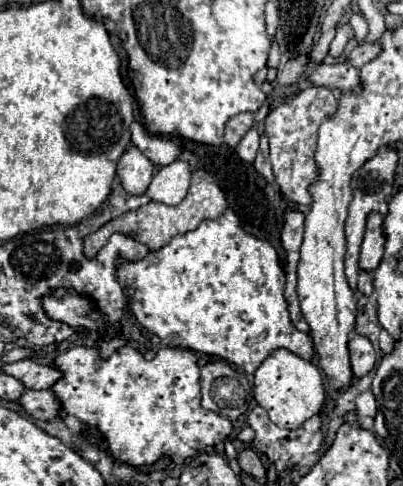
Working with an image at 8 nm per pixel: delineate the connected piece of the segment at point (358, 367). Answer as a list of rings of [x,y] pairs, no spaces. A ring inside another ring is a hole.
[[[353,334],[349,340],[349,352],[351,352],[351,368],[357,378],[367,374],[375,366],[377,354],[375,354],[375,348],[369,342],[369,338],[365,338],[361,334]]]

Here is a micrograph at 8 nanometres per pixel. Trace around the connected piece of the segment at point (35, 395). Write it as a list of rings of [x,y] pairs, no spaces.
[[[25,390],[17,402],[35,420],[53,420],[59,416],[59,402],[51,390]]]

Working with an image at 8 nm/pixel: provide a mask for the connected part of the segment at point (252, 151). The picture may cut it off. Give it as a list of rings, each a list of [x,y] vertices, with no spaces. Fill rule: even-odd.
[[[251,128],[243,140],[236,147],[237,155],[244,161],[253,163],[259,149],[260,135],[255,128]]]

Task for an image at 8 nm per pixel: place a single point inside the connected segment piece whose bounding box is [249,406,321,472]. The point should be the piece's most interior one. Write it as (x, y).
(284, 448)

